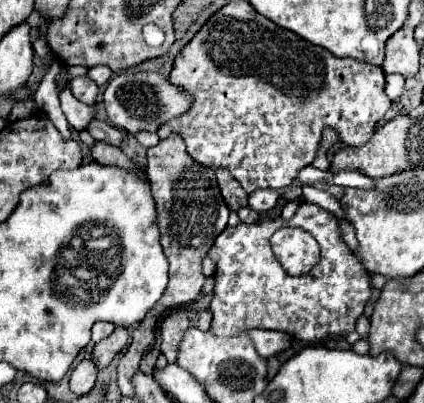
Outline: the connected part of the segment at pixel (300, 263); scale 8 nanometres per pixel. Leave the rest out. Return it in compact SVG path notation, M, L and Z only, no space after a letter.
M283 227L272 236L272 250L284 270L292 276L302 276L312 270L320 260L320 246L305 230Z

